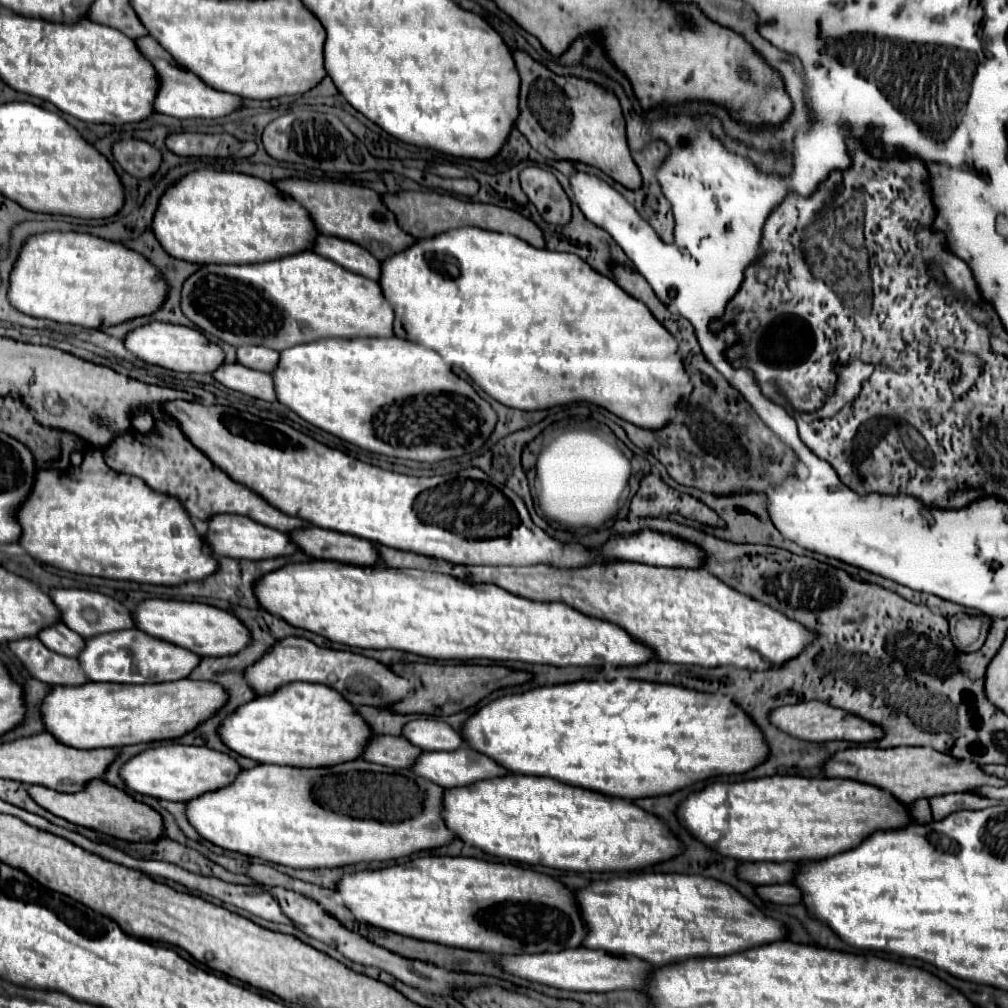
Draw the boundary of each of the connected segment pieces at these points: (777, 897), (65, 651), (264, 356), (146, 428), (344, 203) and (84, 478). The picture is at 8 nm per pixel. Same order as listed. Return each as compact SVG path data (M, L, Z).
M763 885L755 889L757 897L763 901L771 901L777 905L797 905L801 901L801 891L795 889L795 885Z
M53 623L45 629L41 629L37 637L41 639L41 643L45 647L49 647L51 651L55 651L59 655L77 657L79 651L83 649L83 637L79 637L75 631L71 631L63 623Z
M243 345L237 347L237 361L241 365L247 365L249 369L259 369L259 371L273 371L275 363L279 361L279 353L267 347L259 347L259 345Z
M143 411L143 415L135 415L133 429L137 429L139 433L149 433L149 431L153 429L153 419L151 419L151 415L147 415L145 411Z
M277 179L273 185L291 195L297 203L301 203L309 217L313 219L313 225L319 233L335 235L339 239L347 239L353 243L359 243L363 249L369 249L371 255L375 255L379 261L387 259L395 251L403 251L409 247L409 243L415 243L415 239L407 233L403 233L395 221L395 215L383 205L381 195L373 189L361 187L361 185L349 185L341 181L309 181L309 179Z
M87 451L85 459L79 467L69 467L69 469L61 469L61 471L59 469L39 471L39 479L35 481L35 491L31 491L31 499L27 499L27 507L23 507L23 511L19 511L19 523L23 523L23 539L19 539L19 545L23 545L31 557L35 557L43 563L49 563L53 567L71 571L71 573L97 575L97 577L107 577L107 579L123 579L123 581L135 581L135 583L151 583L151 585L169 585L171 587L171 585L183 585L189 581L203 581L203 579L207 579L219 571L217 559L211 555L203 535L195 529L191 515L183 507L183 503L179 503L179 499L175 499L173 495L163 495L163 493L151 491L151 487L147 487L141 479L137 479L133 475L123 475L123 473L111 471L105 465L99 451Z

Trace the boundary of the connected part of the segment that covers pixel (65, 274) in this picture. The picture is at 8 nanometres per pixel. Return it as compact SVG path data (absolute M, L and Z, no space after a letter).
M47 231L29 235L21 245L13 269L9 273L7 299L13 309L29 317L41 317L57 323L71 323L87 329L97 329L99 325L117 325L131 317L151 315L163 303L165 293L167 285L161 273L145 257L123 247L121 243L107 241L89 233Z

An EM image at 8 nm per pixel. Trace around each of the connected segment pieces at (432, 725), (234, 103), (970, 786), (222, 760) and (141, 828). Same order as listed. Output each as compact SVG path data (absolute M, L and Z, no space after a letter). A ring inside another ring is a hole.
M435 719L409 721L403 727L401 737L405 737L409 743L413 743L415 747L419 747L423 751L453 751L463 745L463 741L459 739L459 733L455 729L451 729L447 723L435 721Z
M149 35L137 37L135 45L141 51L141 55L151 61L151 65L155 67L155 73L157 73L159 87L157 87L157 93L155 93L155 99L153 99L153 107L155 107L157 113L165 113L165 115L171 115L171 117L177 117L177 119L189 119L189 117L217 119L217 117L229 115L231 111L241 107L239 97L231 95L231 93L217 91L213 87L207 87L197 75L191 75L191 71L185 71L183 67L179 67L171 59L171 55Z
M849 747L839 749L831 759L823 763L825 777L843 777L875 785L889 791L899 803L907 805L915 799L931 799L955 791L973 791L981 785L1003 787L1003 779L987 775L979 765L971 761L951 759L951 755L937 753L931 747L895 747L895 749L877 749L877 747Z
M165 743L141 751L129 761L125 761L119 769L119 775L131 791L151 795L157 799L183 803L199 793L203 795L203 791L215 791L215 787L223 787L223 783L227 783L227 779L231 779L231 775L235 775L237 769L239 765L235 759L231 759L225 753L213 751L209 747Z
M93 779L89 783L85 783L85 787L77 793L55 793L47 787L39 787L39 785L29 785L27 793L31 795L31 799L41 805L43 809L51 811L57 817L63 817L75 825L83 825L101 833L107 833L111 837L117 839L125 839L125 841L157 841L163 835L163 821L161 815L157 811L153 811L149 805L135 801L133 797L129 797L125 791L101 781L101 779Z

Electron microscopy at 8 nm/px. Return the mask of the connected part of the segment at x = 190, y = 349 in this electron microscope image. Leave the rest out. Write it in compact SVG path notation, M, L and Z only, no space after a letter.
M149 321L129 331L123 339L123 345L127 351L143 359L145 363L181 373L211 373L215 367L219 367L219 363L223 363L223 351L215 343L211 343L199 329L165 321Z

